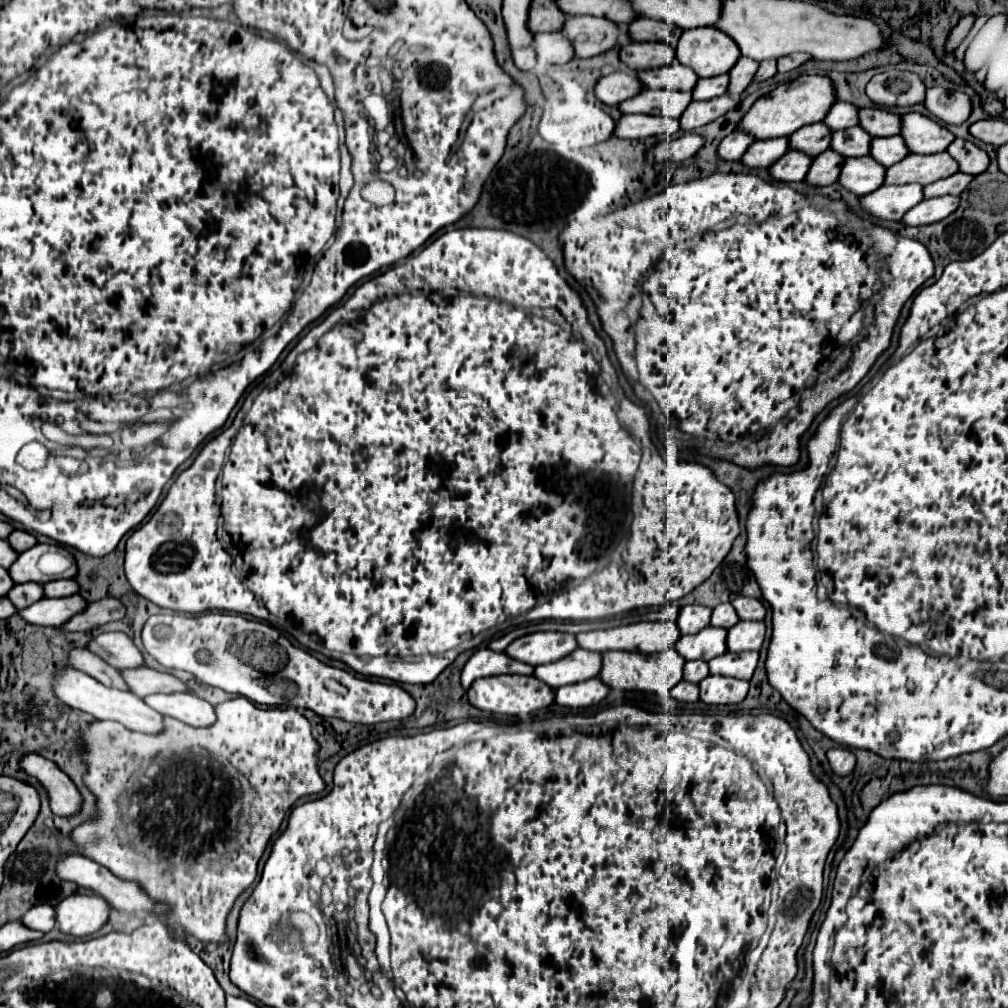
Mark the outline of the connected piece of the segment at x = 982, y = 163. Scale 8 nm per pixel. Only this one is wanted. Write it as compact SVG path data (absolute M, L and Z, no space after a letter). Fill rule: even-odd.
M955 138L949 144L947 152L951 154L953 160L957 160L959 170L965 172L965 174L975 176L975 174L985 172L987 166L989 166L989 156L981 148L977 148L973 142L969 142L969 140Z

